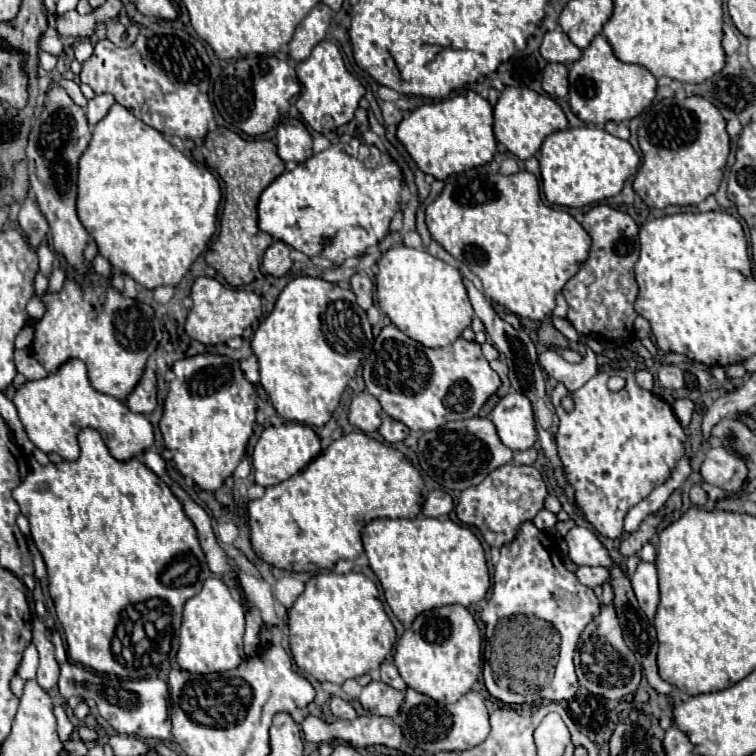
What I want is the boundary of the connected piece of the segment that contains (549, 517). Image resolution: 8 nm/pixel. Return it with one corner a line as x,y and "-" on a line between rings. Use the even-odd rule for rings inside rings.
542,510
542,512
538,512
538,516
534,518
534,526
538,528
538,530
552,530
554,526
556,526
556,514
552,514
552,512
548,512
548,510

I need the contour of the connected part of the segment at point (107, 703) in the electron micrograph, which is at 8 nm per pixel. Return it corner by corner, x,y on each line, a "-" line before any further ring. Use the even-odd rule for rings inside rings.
72,660
60,664
60,682
58,682
62,698
78,696
78,698
92,698
98,706
100,716
112,724
118,734
130,734
144,740
162,740
170,742
170,722
168,722
168,688
166,682
160,678
142,678
142,680
128,680
114,674
94,672
88,670

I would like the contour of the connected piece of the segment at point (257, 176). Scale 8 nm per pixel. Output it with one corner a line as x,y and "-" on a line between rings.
216,128
208,132
204,140
206,166
216,170
226,184
226,202
220,218
220,234
206,252
206,264
212,266
230,286
246,286
254,280
258,272
260,258
272,244
272,236
260,232
256,204
262,190
284,172
284,162
280,160
276,146
270,140
244,140
236,132
226,128

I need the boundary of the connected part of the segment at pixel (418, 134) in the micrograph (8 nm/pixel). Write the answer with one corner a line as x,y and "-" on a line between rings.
472,90
418,106
398,124
396,136
418,168
438,180
482,166
490,162
496,152
496,140
492,134
492,106

